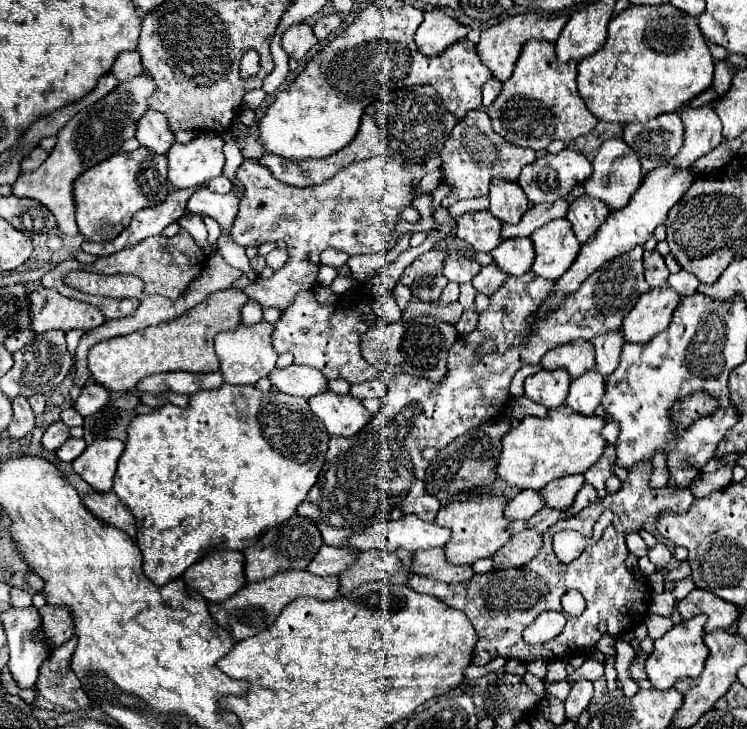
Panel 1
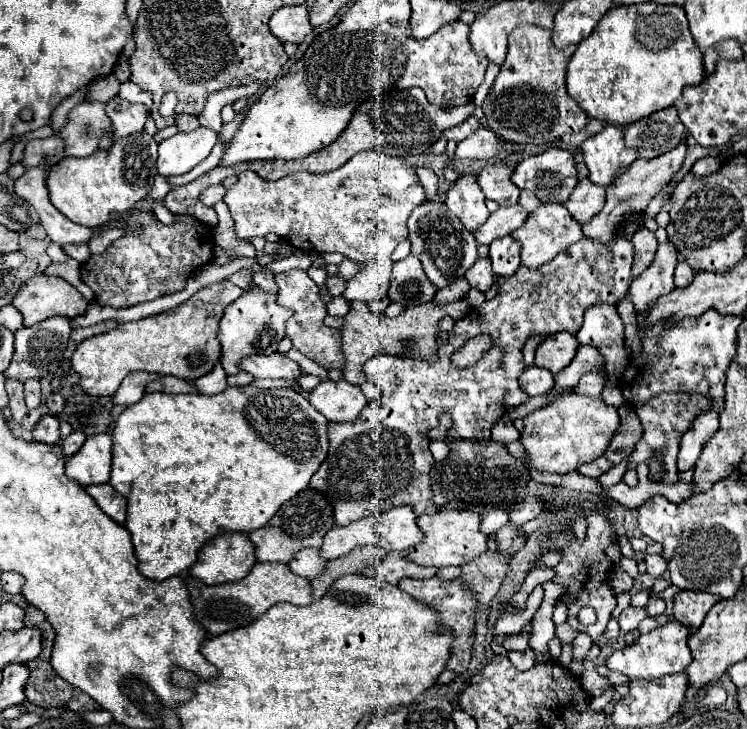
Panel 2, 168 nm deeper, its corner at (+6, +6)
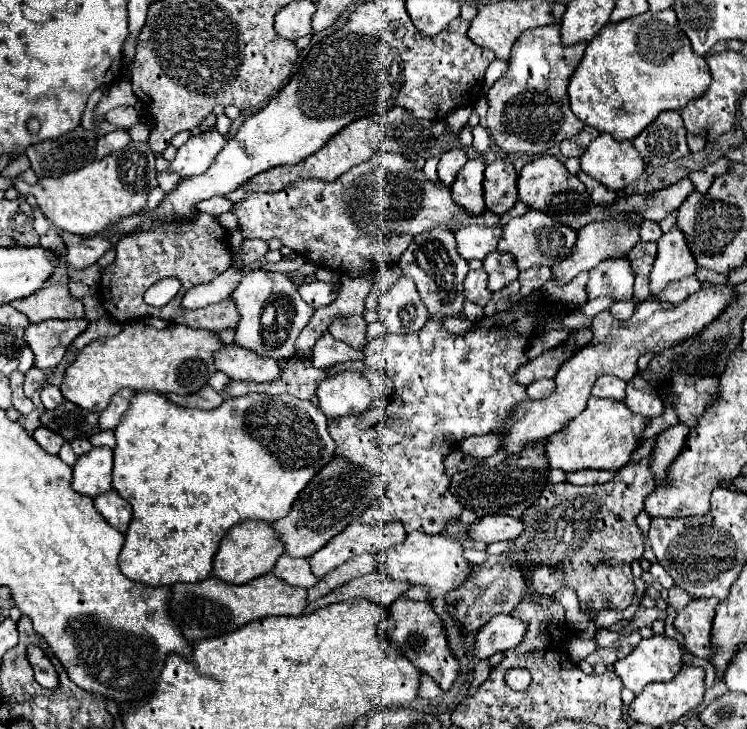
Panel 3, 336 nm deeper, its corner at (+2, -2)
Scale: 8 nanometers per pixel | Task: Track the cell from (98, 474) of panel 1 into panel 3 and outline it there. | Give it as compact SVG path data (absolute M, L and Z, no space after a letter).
M94 447L88 455L82 455L74 463L72 489L80 495L96 497L110 489L112 477L112 449Z

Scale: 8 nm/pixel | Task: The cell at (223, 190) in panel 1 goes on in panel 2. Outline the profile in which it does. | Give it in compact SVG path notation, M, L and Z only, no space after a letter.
M212 185L212 187L208 187L208 189L204 189L204 191L200 193L200 201L202 201L204 205L208 205L208 207L214 207L214 203L222 201L224 195L226 195L226 189L224 189L222 185Z

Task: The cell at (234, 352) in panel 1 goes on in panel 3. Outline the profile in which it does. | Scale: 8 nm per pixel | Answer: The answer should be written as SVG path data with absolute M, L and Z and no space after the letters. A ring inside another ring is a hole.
M252 269L240 279L238 287L232 293L232 299L242 315L240 323L236 325L234 343L240 343L242 347L248 347L250 351L272 359L290 359L294 355L294 341L306 327L306 321L310 321L310 317L314 315L314 309L304 303L298 293L298 285L286 273ZM268 307L270 311L274 311L274 319L266 323L264 313L268 311Z

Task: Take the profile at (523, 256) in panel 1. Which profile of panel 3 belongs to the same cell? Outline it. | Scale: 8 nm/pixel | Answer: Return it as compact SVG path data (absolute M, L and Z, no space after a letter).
M492 251L482 261L484 269L488 273L488 291L500 291L512 281L518 279L518 267L512 255L500 255L498 251Z

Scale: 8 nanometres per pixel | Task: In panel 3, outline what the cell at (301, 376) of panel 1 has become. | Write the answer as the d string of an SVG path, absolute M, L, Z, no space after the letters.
M236 343L222 345L220 351L214 353L214 365L218 371L236 381L268 383L280 375L280 367L274 359L256 355Z

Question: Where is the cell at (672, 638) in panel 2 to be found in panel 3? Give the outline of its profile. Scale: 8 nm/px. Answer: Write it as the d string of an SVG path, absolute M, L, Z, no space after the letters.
M666 635L642 639L632 653L616 661L616 675L636 695L652 681L670 681L682 667L682 649Z

